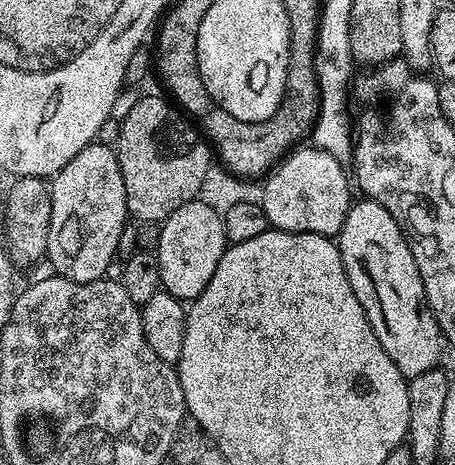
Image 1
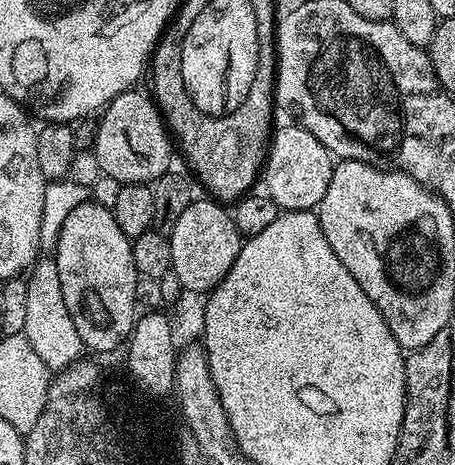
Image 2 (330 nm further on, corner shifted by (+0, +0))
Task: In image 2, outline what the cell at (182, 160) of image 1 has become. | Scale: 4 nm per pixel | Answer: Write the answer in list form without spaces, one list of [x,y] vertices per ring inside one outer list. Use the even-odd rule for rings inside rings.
[[[137,90],[118,94],[99,113],[96,125],[96,140],[91,151],[96,152],[96,164],[109,176],[121,184],[147,184],[159,176],[169,175],[174,144],[164,123],[160,109],[151,95],[144,96]]]

